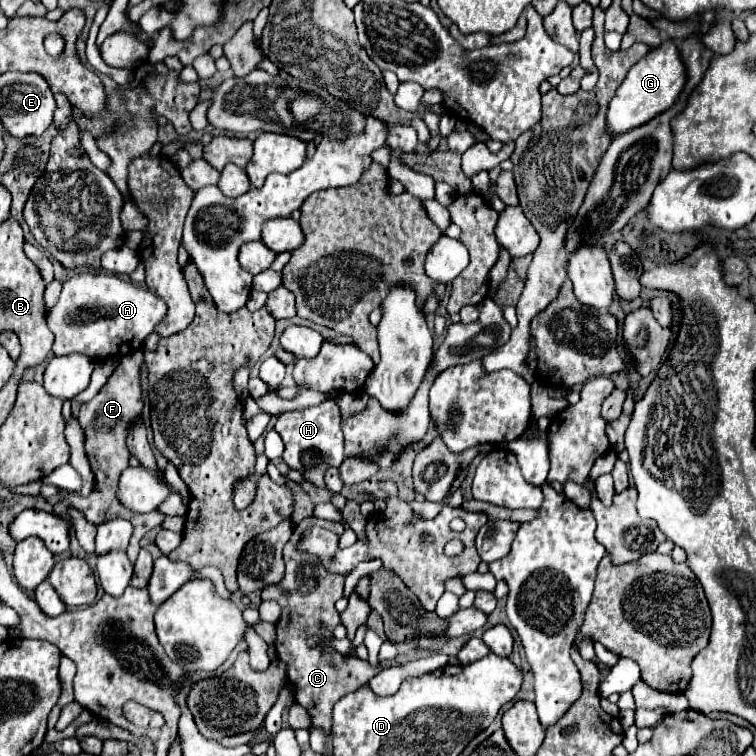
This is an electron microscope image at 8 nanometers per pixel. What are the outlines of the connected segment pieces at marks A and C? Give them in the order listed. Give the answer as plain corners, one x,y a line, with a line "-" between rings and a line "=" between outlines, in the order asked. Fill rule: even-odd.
76,274
64,282
58,304
46,316
48,328
54,332
54,354
80,352
92,360
110,356
126,356
128,350
142,348
144,338
164,322
168,308
154,292
136,288
134,284
110,274
=
304,518
290,538
290,542
284,546
284,560
286,560
286,574
278,584
266,586
262,590
262,600
276,600
282,608
282,616
276,622
276,654
278,660
288,666
288,682
294,688
294,698
298,704
302,704
310,718
312,726
324,728
330,732
332,728
332,706
346,694
358,690
362,684
366,684
378,668
372,668
368,662
360,660
358,656
344,656
328,644
328,640
334,638
334,628
340,622
340,614
336,610
336,600
344,592
344,576
332,576
324,572
324,566
316,562
310,554
304,554
296,550
296,542
300,534
304,532
304,524
314,524
326,530
332,530
334,534
342,536
344,526
332,520
318,520
318,518
-
280,590
290,590
290,598
282,596
-
312,636
324,636
326,642
320,642
316,646
308,646
308,638

